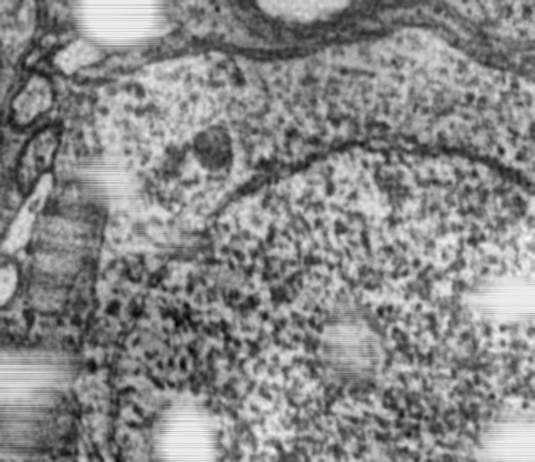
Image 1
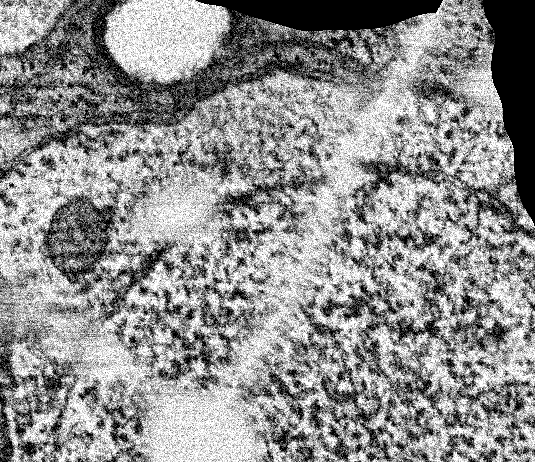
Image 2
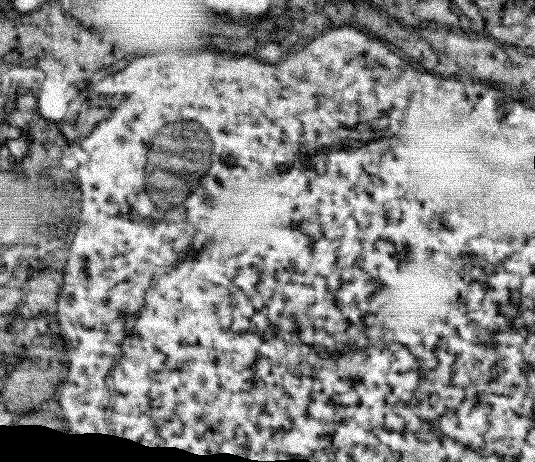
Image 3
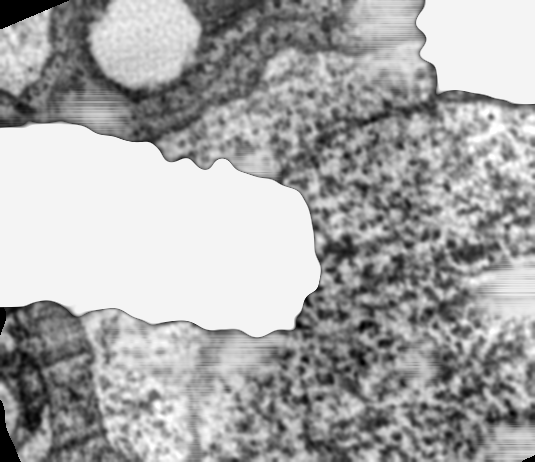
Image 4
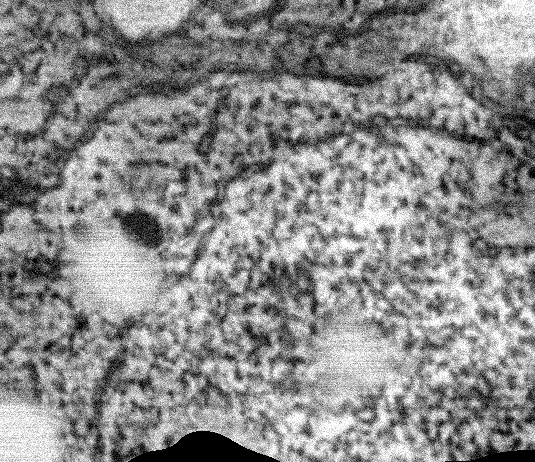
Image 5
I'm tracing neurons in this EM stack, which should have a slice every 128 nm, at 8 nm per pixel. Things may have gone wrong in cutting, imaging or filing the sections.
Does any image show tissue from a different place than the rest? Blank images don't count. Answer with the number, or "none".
none

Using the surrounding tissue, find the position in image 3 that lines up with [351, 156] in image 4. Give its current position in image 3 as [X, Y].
[394, 168]

